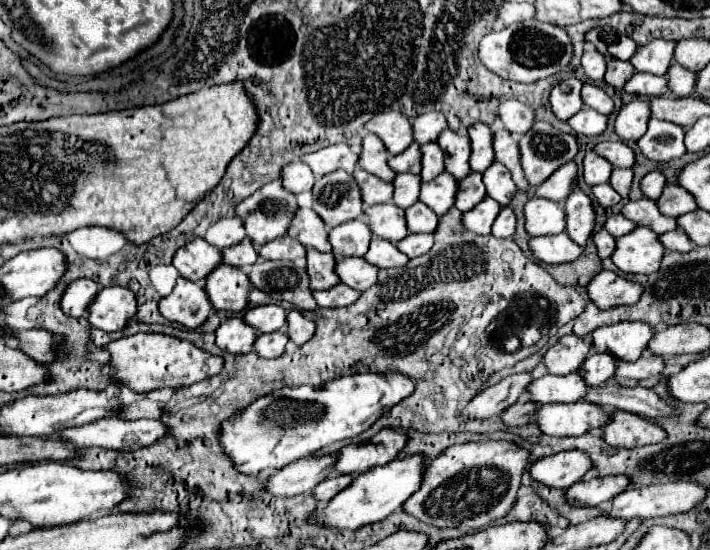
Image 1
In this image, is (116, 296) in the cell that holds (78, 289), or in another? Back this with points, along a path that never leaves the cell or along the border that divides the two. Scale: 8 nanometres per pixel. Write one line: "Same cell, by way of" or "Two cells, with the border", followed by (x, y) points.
Two cells, with the border (86, 317), (88, 317), (87, 308), (89, 307), (89, 304), (92, 304), (93, 298), (95, 298), (97, 292), (100, 290), (100, 286)

